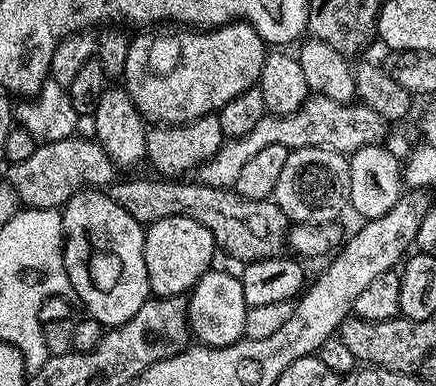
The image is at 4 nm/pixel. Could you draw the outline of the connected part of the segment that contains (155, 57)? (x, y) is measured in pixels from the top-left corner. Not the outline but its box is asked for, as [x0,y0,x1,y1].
[123,20,267,126]

